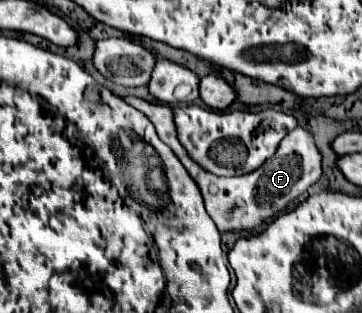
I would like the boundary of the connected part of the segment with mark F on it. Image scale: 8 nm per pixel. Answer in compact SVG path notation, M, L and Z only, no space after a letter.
M122 97L126 103L130 103L134 109L142 111L156 127L158 137L174 151L174 155L182 161L182 165L186 167L186 171L190 173L190 177L196 181L202 197L204 197L204 205L208 215L214 219L216 227L220 233L230 233L230 231L254 231L256 227L260 227L264 221L276 217L280 211L284 211L292 201L296 201L300 195L304 195L308 191L310 185L314 185L320 175L322 175L322 155L314 145L314 137L302 129L296 127L290 135L286 135L278 147L278 151L274 153L274 157L270 157L260 169L248 173L248 175L240 175L240 177L216 177L210 175L208 171L204 171L198 163L194 163L186 149L180 145L180 141L176 139L176 127L172 121L172 109L160 103L148 103L140 97Z

